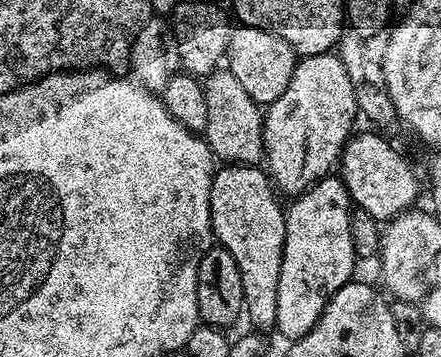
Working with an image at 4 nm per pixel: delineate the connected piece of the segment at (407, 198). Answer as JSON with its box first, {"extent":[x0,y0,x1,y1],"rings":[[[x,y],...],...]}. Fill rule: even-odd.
{"extent":[337,131,419,222],"rings":[[[356,131],[352,135],[337,161],[337,172],[351,196],[352,205],[365,210],[374,220],[386,222],[414,205],[411,203],[419,196],[419,180],[406,160],[408,157],[395,150],[386,135],[370,131]]]}

